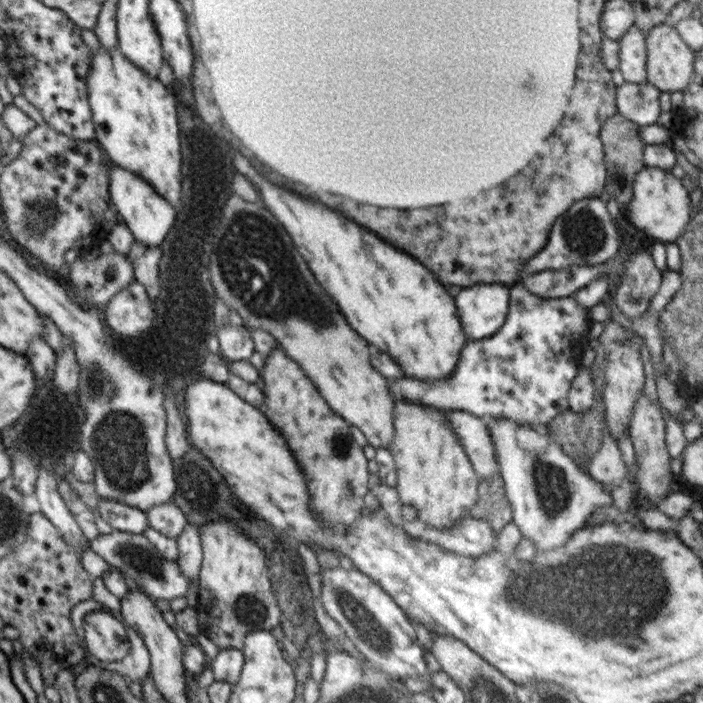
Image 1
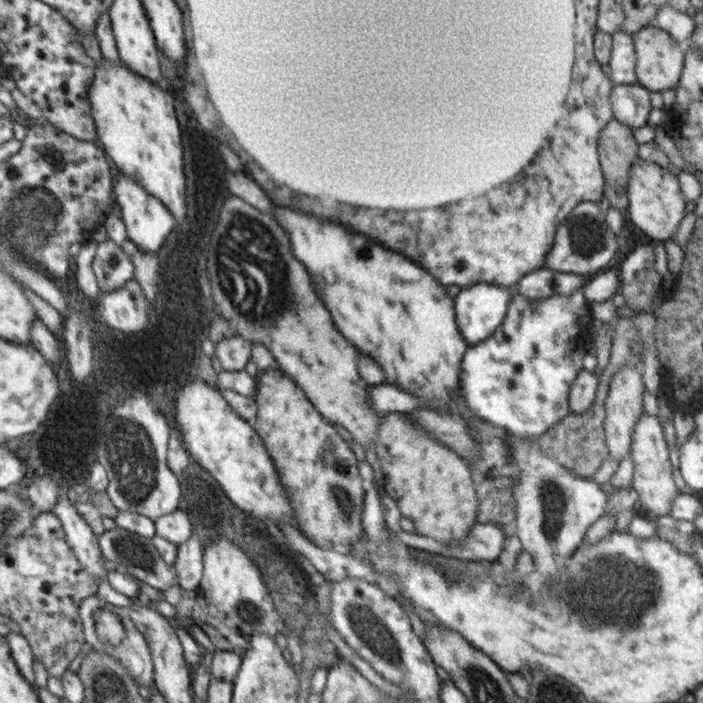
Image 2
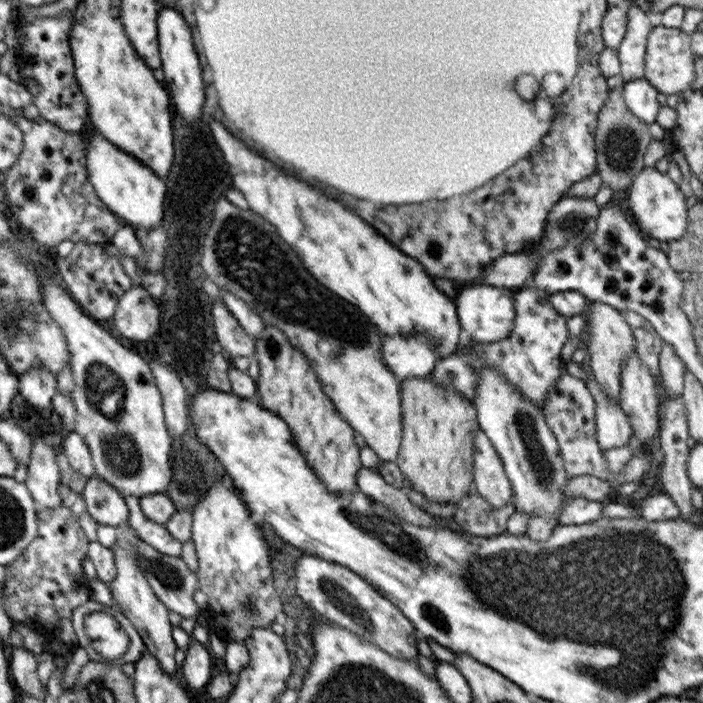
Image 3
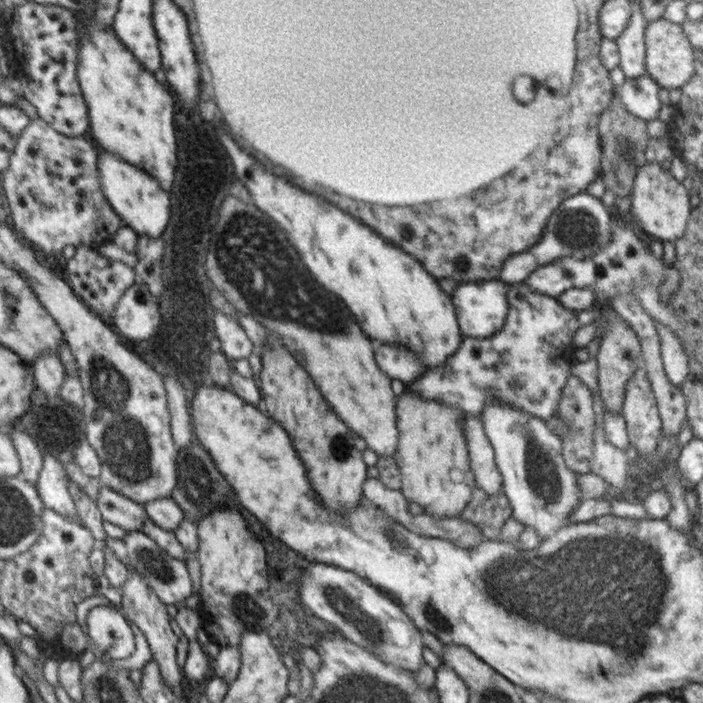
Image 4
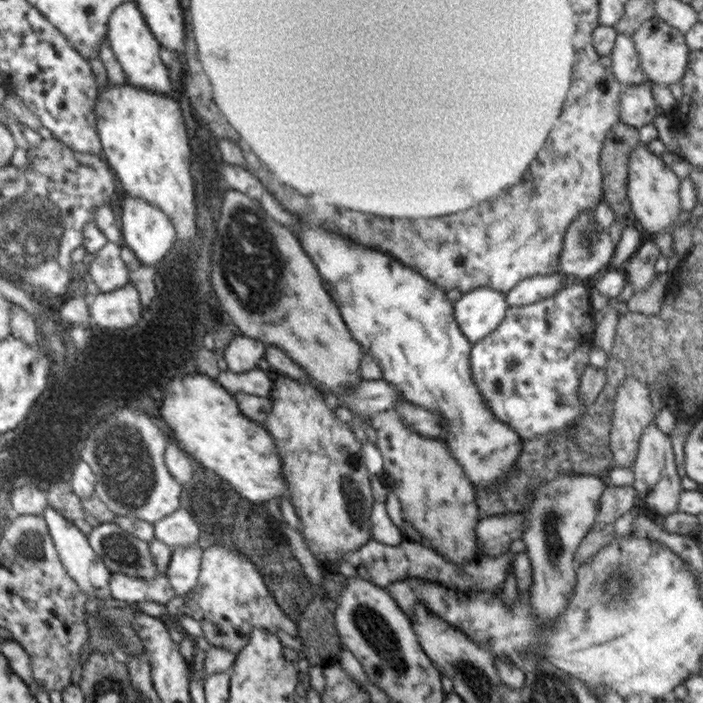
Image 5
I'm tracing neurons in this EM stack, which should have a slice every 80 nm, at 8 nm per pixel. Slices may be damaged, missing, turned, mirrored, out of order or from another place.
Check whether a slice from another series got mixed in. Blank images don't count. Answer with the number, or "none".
none

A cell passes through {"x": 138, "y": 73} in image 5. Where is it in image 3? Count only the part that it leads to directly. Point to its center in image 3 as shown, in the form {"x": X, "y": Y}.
{"x": 140, "y": 7}

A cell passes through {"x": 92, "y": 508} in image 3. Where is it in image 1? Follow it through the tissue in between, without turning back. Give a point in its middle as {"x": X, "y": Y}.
{"x": 121, "y": 517}

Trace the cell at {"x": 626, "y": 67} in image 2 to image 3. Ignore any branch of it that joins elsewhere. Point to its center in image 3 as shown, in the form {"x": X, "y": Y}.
{"x": 631, "y": 51}

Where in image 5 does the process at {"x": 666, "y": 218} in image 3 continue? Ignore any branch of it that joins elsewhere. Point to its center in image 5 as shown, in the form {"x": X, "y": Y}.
{"x": 654, "y": 191}

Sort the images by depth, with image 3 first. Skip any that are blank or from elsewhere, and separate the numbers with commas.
3, 4, 1, 2, 5

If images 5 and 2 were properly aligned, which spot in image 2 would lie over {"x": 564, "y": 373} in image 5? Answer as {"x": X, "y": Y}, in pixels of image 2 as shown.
{"x": 564, "y": 375}

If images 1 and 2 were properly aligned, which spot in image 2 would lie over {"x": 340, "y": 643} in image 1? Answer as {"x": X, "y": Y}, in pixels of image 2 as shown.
{"x": 341, "y": 647}

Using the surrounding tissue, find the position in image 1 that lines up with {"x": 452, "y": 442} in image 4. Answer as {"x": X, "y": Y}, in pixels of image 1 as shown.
{"x": 452, "y": 440}

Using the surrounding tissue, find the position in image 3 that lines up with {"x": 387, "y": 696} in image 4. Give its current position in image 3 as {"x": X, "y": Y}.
{"x": 385, "y": 695}

